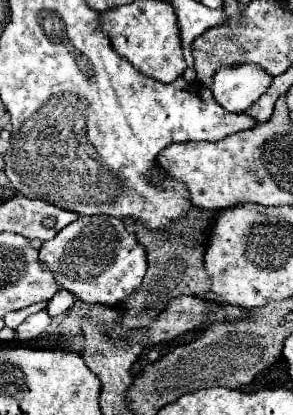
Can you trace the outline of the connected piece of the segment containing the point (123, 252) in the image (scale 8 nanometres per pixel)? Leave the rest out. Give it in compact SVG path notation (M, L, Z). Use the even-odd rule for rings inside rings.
M102 215L78 217L66 225L54 239L42 243L40 261L48 265L62 289L70 291L84 303L100 303L108 307L118 305L136 287L140 287L148 265L144 249L140 249L136 237L124 229L124 223Z

